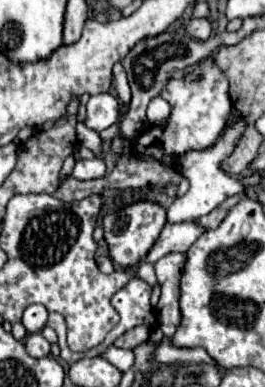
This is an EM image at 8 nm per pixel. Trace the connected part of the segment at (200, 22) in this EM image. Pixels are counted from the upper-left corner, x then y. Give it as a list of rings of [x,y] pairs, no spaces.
[[[191,19],[191,23],[187,23],[183,29],[191,37],[201,39],[201,41],[205,41],[205,39],[211,37],[211,21],[209,19]]]

